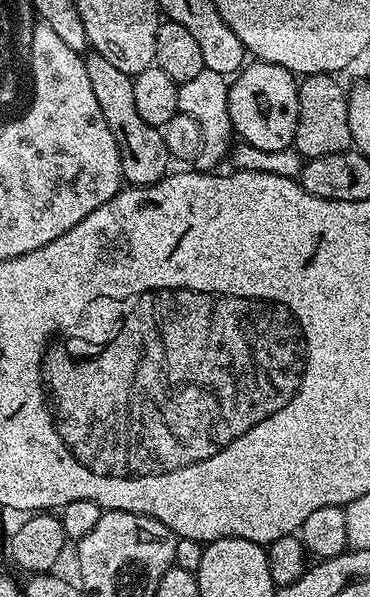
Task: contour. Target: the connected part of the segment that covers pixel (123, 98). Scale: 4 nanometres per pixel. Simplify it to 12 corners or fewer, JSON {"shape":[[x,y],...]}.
{"shape":[[95,49],[84,55],[129,186],[157,183],[171,155],[142,121],[133,78]]}

